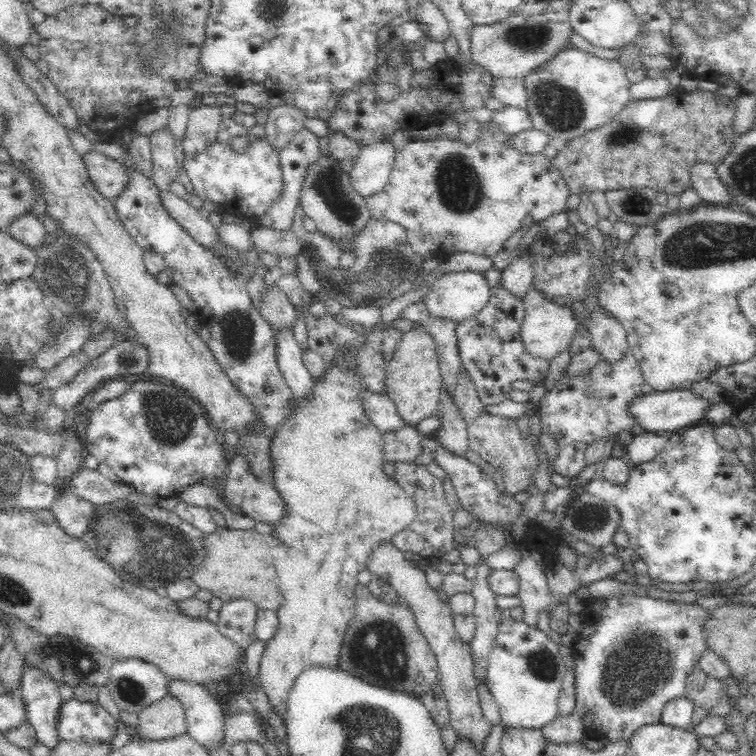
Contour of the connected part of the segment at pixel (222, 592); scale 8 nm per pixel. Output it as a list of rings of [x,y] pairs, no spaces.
[[[219,527],[206,538],[209,551],[207,562],[193,578],[200,588],[210,590],[223,602],[240,598],[252,601],[259,609],[278,611],[286,604],[286,595],[280,588],[280,576],[276,568],[276,550],[288,548],[282,537],[252,529]]]

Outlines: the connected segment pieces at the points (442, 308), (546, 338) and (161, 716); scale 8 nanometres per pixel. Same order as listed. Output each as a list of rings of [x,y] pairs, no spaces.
[[[462,270],[460,272],[451,271],[430,281],[430,287],[424,298],[429,313],[442,315],[462,320],[466,315],[470,316],[478,312],[489,297],[490,284],[486,279],[484,271],[480,270]]]
[[[535,277],[527,284],[523,303],[525,310],[522,337],[528,345],[528,351],[534,355],[552,359],[558,353],[568,350],[569,346],[573,344],[578,328],[580,328],[580,320],[574,314],[571,305],[560,305],[560,303],[546,297],[540,289],[536,288]]]
[[[169,692],[162,700],[138,714],[138,736],[172,738],[187,732],[186,707],[179,696]]]

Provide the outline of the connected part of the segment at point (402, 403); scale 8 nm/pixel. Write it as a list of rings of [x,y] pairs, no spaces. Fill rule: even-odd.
[[[421,324],[402,333],[396,341],[392,356],[385,364],[383,381],[383,388],[393,400],[396,411],[405,424],[416,426],[422,420],[436,414],[442,377],[434,341]]]

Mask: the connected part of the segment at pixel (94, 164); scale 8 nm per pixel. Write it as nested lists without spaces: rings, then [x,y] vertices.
[[[92,150],[84,155],[84,162],[96,189],[104,197],[116,200],[130,188],[132,175],[118,158]]]

